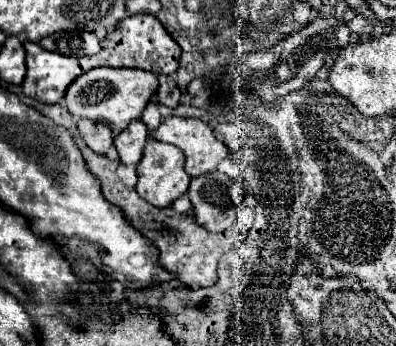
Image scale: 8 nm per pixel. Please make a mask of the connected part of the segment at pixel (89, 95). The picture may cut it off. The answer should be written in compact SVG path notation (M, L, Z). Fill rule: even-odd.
M94 68L78 76L68 88L60 104L68 108L68 112L74 118L90 118L94 122L104 122L108 128L112 128L112 134L116 136L122 132L132 120L138 120L146 104L150 102L150 96L158 88L158 78L152 72L146 70L134 70L134 68Z

